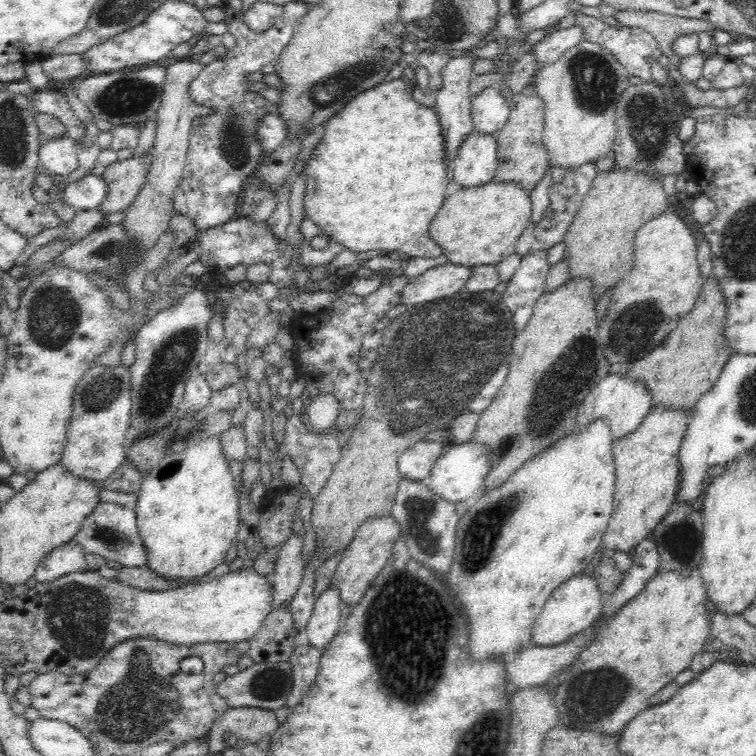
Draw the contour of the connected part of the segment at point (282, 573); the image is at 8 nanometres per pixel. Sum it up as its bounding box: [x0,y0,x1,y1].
[273,530,304,606]

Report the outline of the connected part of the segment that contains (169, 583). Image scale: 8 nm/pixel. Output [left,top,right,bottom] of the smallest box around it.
[117,565,201,591]

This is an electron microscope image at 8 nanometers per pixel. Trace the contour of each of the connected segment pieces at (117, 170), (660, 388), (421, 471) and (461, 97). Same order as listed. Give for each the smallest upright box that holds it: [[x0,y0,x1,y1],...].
[[99,150,152,215],[627,274,733,412],[399,439,447,480],[433,27,496,173]]

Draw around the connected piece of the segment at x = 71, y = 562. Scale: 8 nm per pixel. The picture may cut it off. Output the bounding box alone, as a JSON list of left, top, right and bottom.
[31,540,87,583]

